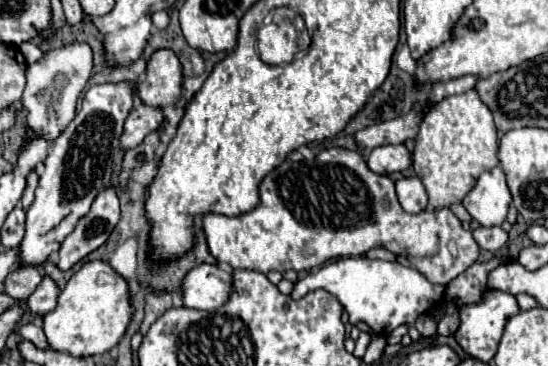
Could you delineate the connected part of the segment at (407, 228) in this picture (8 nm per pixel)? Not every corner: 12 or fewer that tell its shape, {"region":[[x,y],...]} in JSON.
{"region":[[347,148],[285,158],[211,256],[261,274],[381,246],[435,284],[479,260],[449,210],[401,208]]}

